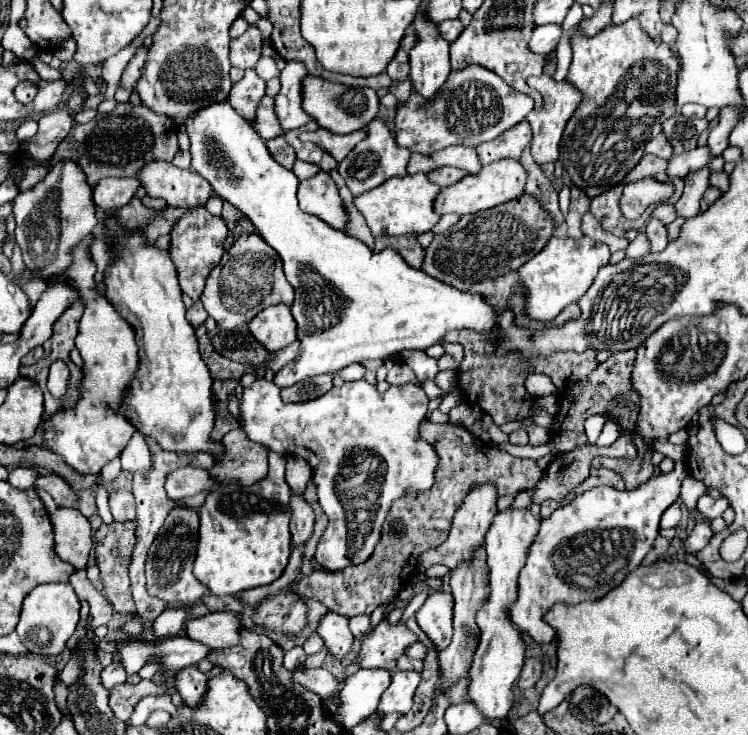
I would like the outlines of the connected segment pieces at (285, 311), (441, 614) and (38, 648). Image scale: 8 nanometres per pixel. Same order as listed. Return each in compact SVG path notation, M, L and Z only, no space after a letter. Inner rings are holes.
M274 304L262 310L250 324L254 338L268 350L278 352L296 340L296 324L290 306Z
M434 592L416 612L418 626L430 638L438 652L442 652L452 638L452 606L454 606L452 594Z
M69 583L40 584L24 598L16 632L30 652L42 656L58 656L66 648L66 642L78 624L80 618L78 614L80 614L80 600ZM42 628L46 630L46 634L40 634Z

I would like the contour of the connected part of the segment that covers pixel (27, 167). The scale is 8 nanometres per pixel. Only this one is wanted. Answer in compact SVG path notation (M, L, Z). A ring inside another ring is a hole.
M116 104L116 108L108 114L98 112L98 116L94 120L90 120L88 124L76 124L70 134L64 138L64 142L58 146L58 150L54 152L50 162L44 162L42 166L38 166L38 162L30 162L30 158L18 158L20 168L22 168L22 184L18 184L20 192L30 190L34 184L38 184L48 170L60 160L72 160L76 162L82 172L86 174L86 182L94 188L96 182L100 178L126 178L126 176L136 176L136 172L152 160L164 160L164 162L172 162L174 154L178 152L178 140L176 140L176 124L172 118L154 114L150 108L146 108L144 104Z

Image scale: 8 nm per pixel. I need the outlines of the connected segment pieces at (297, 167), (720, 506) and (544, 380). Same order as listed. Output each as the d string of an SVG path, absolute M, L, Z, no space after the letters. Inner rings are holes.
M296 160L294 162L294 166L292 166L292 172L296 174L296 178L298 180L306 180L306 178L312 178L314 174L318 174L318 166L316 164L306 164L306 162L302 162L302 160Z
M709 494L701 496L697 502L697 509L709 518L721 517L729 508L728 500L724 497L713 499Z
M530 374L526 378L526 390L540 398L540 396L548 396L548 394L556 394L556 386L554 382L546 376L546 374Z

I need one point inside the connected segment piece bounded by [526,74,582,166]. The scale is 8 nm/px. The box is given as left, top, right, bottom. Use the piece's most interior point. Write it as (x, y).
(560, 99)

